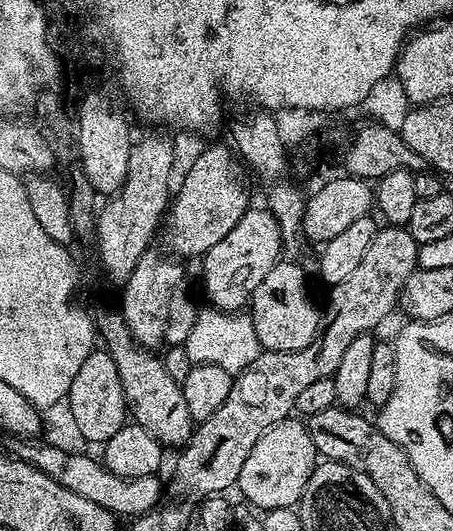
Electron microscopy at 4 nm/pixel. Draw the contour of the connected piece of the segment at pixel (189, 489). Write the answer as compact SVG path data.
M387 225L375 230L373 243L369 243L365 255L361 258L361 263L341 283L330 286L327 297L327 305L322 306L321 320L317 335L309 343L309 347L301 347L301 351L285 351L284 353L260 352L249 367L245 367L234 378L232 389L225 398L225 403L209 415L204 421L198 422L194 426L191 438L187 440L186 445L178 450L179 458L175 461L175 478L169 481L169 489L179 497L199 497L206 499L212 495L223 495L236 488L241 467L245 459L249 459L249 451L273 427L278 421L288 420L296 412L295 404L305 391L305 387L310 387L312 383L317 383L317 379L334 377L337 371L337 363L341 363L349 343L357 339L362 333L371 333L375 328L390 315L396 312L399 304L399 293L403 290L405 279L414 273L417 268L418 243L413 239L413 235L402 225Z

